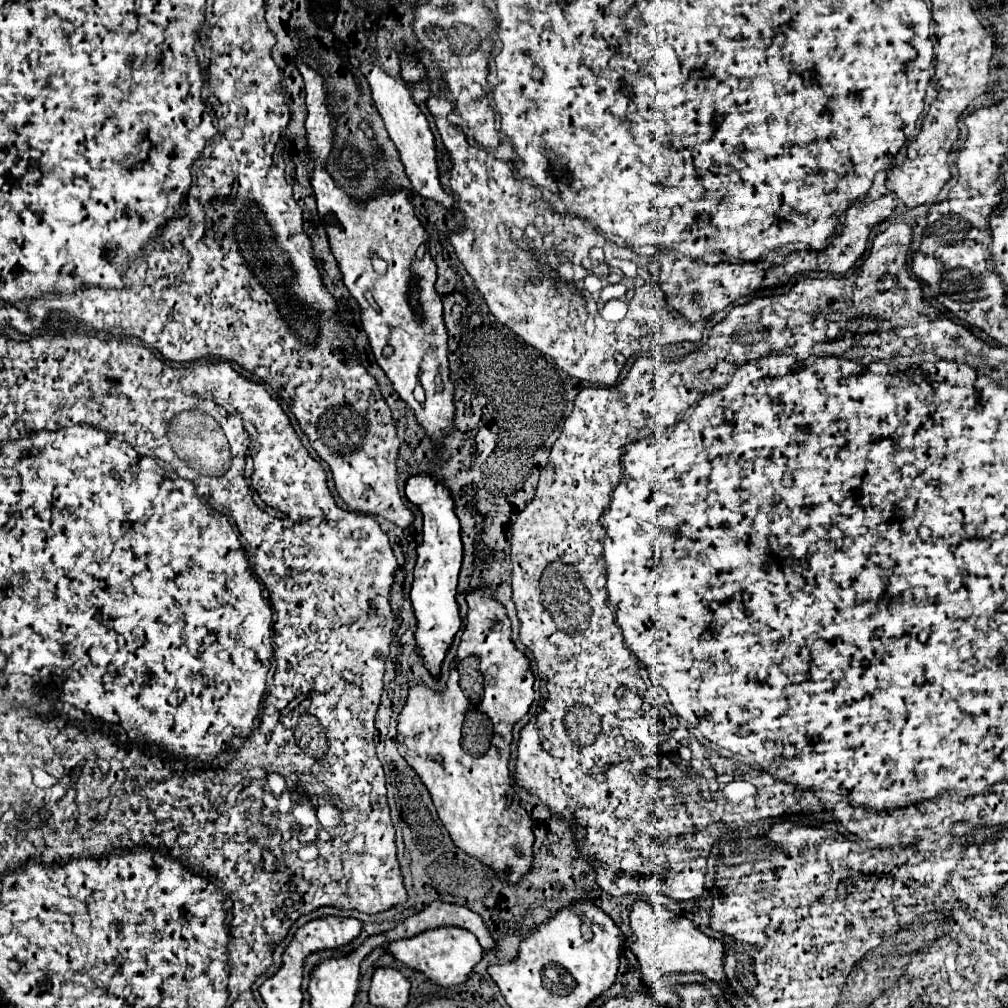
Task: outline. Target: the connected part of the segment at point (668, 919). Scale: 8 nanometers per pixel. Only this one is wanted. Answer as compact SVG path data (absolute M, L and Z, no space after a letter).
M635 900L631 908L631 930L635 934L635 944L631 944L631 950L639 960L643 980L653 982L669 972L693 970L703 972L709 980L721 980L721 970L725 966L725 944L703 934L689 918L677 916L667 908L653 906L645 900Z

